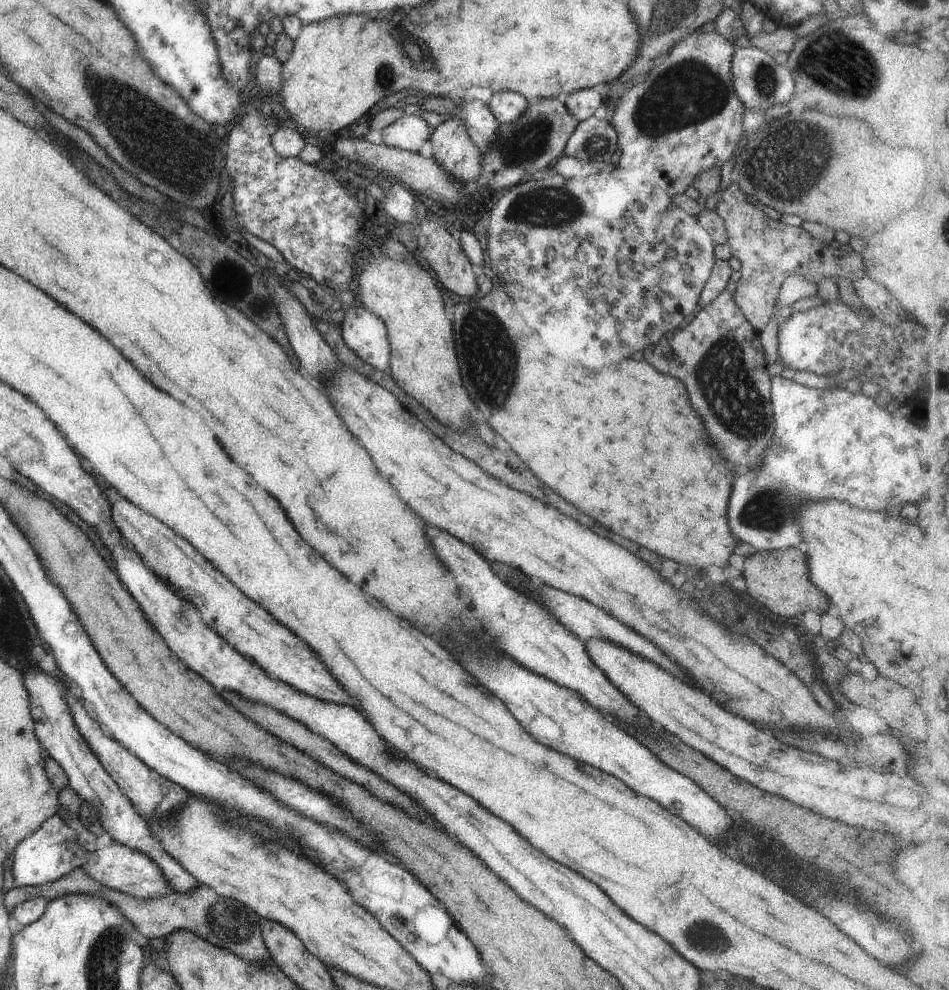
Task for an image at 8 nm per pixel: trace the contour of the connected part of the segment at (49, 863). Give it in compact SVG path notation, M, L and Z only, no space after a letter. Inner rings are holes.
M58 814L48 818L35 834L27 837L14 854L14 883L18 887L44 885L78 869L85 862L85 850L76 842L76 833Z

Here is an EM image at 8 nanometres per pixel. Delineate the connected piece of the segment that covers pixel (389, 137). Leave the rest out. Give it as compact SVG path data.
M417 114L400 116L396 122L381 130L382 144L418 153L430 140L433 128Z

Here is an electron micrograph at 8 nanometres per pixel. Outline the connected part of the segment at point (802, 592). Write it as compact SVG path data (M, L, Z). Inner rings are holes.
M798 546L785 550L759 550L747 558L743 578L747 583L748 594L781 617L798 617L807 611L824 615L832 606L829 597L809 578L808 558Z

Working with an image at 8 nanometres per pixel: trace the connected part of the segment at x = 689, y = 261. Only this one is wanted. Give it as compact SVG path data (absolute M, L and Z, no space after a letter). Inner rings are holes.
M620 166L615 167L612 171L605 170L586 176L586 178L572 177L568 179L554 173L539 175L527 182L522 182L522 184L515 184L503 192L498 202L494 203L490 215L490 228L488 228L490 265L498 280L518 286L518 294L514 294L512 298L516 302L518 312L524 316L526 324L540 334L540 338L544 340L544 344L550 348L552 354L556 354L564 360L574 360L574 362L584 364L594 370L598 370L606 364L620 362L620 360L632 356L634 352L646 348L648 344L656 344L662 336L672 333L672 330L678 331L684 318L699 309L699 297L706 282L710 279L717 260L714 254L715 247L711 243L706 230L700 226L696 218L685 214L674 204L672 197L661 189L650 186L639 171Z

